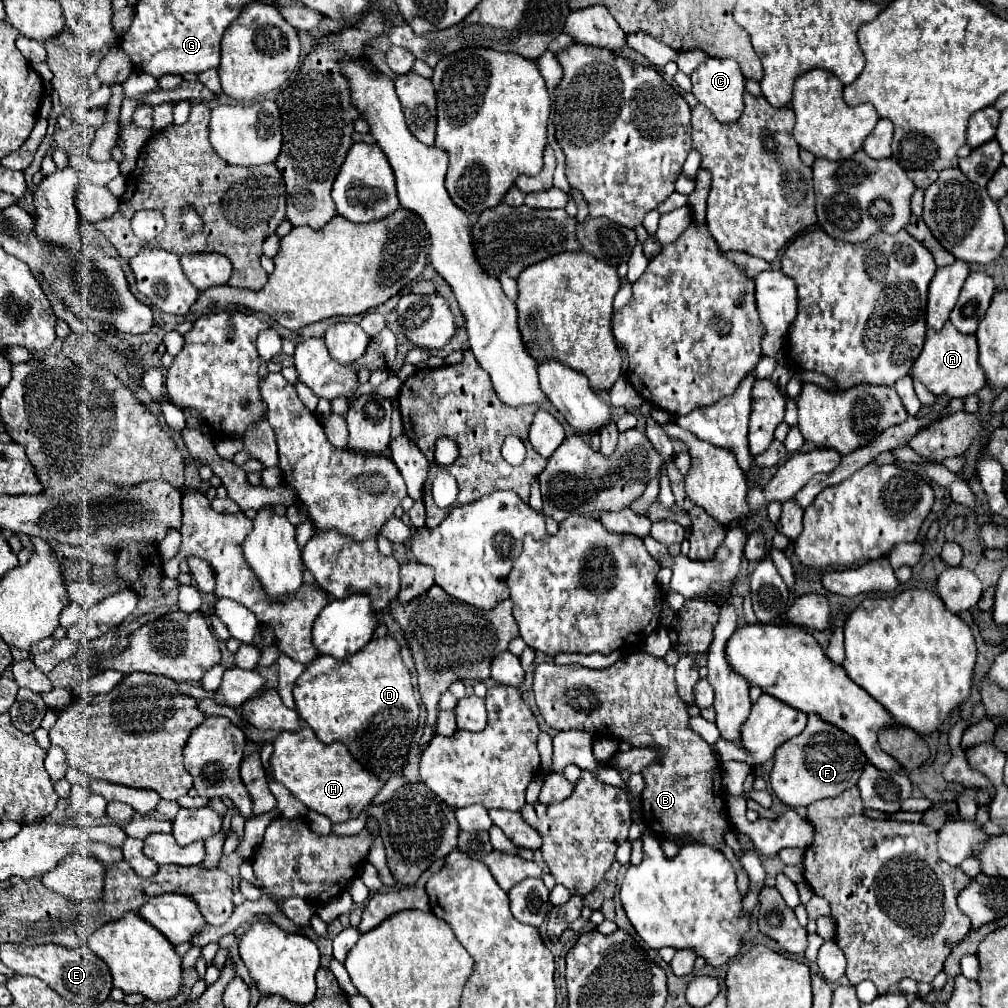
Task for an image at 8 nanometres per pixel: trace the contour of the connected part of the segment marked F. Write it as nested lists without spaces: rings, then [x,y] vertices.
[[[809,714],[803,734],[783,742],[775,750],[771,788],[775,796],[791,808],[809,806],[823,798],[835,798],[847,788],[855,786],[865,764],[865,754],[849,734],[835,728],[833,724],[823,722],[817,718],[817,714]]]

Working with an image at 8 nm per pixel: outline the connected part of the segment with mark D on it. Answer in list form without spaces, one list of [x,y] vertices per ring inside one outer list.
[[[385,636],[371,640],[363,650],[349,658],[343,658],[341,662],[329,656],[319,656],[317,660],[305,666],[305,672],[297,678],[293,688],[297,712],[315,730],[317,738],[325,744],[331,744],[335,740],[343,742],[349,752],[365,768],[369,768],[369,772],[383,780],[389,780],[389,776],[401,772],[419,718],[419,702],[413,694],[411,674],[403,664],[399,650],[399,642],[391,636]]]

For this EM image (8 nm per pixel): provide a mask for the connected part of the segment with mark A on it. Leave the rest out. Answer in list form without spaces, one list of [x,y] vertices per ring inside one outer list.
[[[947,322],[939,332],[929,328],[925,346],[913,364],[913,378],[921,380],[935,396],[949,398],[965,398],[979,392],[985,386],[985,372],[977,362],[977,338],[965,336],[955,330],[951,322]]]

